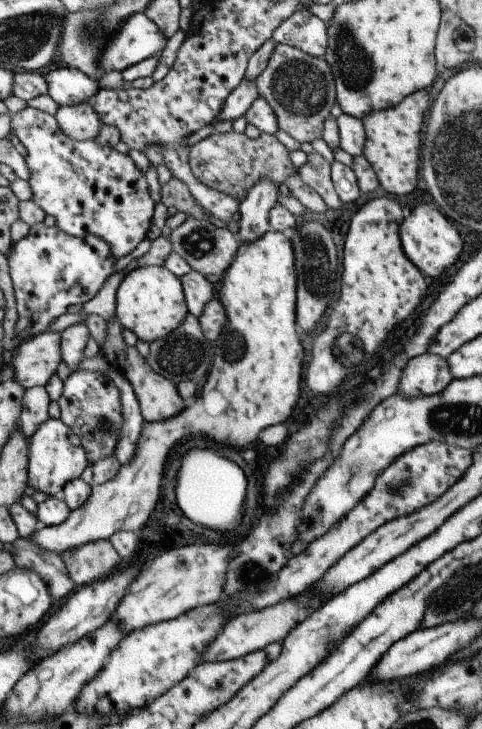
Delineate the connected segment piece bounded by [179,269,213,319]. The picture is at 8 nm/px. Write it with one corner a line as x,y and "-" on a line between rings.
193,269
187,271
186,275
179,278
184,301
189,314
192,314
196,319
202,313
204,304
211,299
212,291
210,291
210,282

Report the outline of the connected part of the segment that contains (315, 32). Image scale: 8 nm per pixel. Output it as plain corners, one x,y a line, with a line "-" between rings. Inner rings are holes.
307,9
287,17
272,32
279,44
295,47
305,54
321,57
327,44
326,24

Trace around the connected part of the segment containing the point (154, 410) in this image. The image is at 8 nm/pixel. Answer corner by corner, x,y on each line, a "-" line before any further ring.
128,347
126,350
123,374
134,390
144,421
164,421
184,409
185,404
177,392
176,385
159,376
135,347

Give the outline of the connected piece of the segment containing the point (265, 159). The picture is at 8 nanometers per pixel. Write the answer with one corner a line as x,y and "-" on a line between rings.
232,130
209,135
188,148
188,165
192,175
201,184
232,196
239,203
245,198
247,191
263,179
274,185
282,185
287,177
297,174
285,146
275,135
261,132
257,138
252,139
245,133

